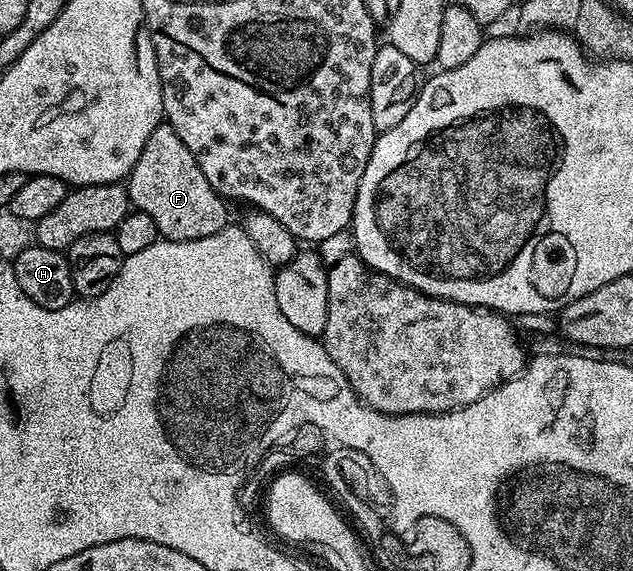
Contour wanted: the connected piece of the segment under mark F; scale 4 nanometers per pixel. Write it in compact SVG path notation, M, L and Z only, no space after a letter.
M167 124L157 126L147 144L143 144L143 152L139 152L139 160L135 160L135 168L129 173L127 189L132 209L147 212L155 220L158 235L166 242L215 236L215 232L230 225L226 199L207 184L199 160L179 140L179 132Z

